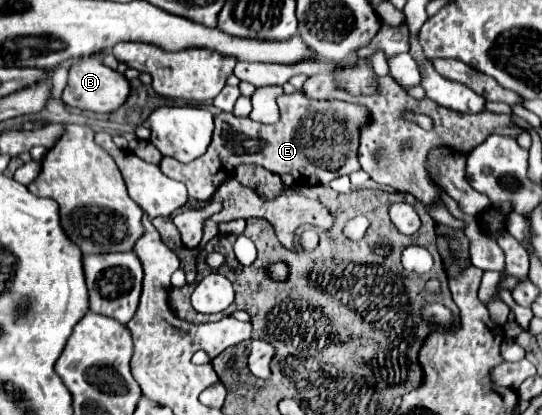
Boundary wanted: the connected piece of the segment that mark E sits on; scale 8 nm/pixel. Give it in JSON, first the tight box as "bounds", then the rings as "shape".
{"bounds":[160,92,368,202],"shape":[[[300,92],[278,96],[278,106],[282,118],[272,126],[252,122],[250,118],[236,118],[230,112],[218,114],[214,118],[214,138],[204,156],[190,164],[178,164],[174,158],[162,158],[160,170],[168,178],[184,182],[188,196],[200,202],[208,202],[224,182],[224,176],[240,164],[258,164],[274,174],[292,174],[300,184],[308,186],[328,184],[338,176],[360,170],[358,130],[368,122],[368,110],[364,110],[364,106],[340,100],[312,102]]]}

